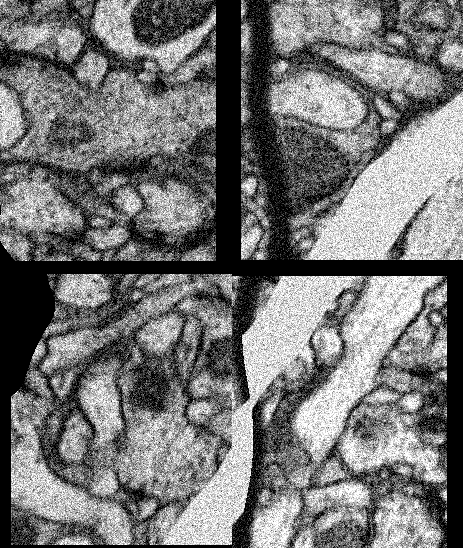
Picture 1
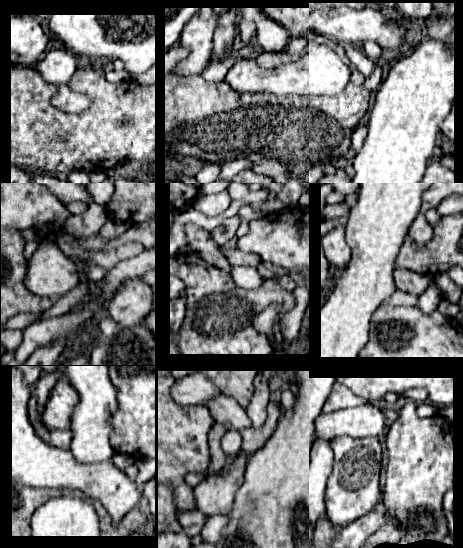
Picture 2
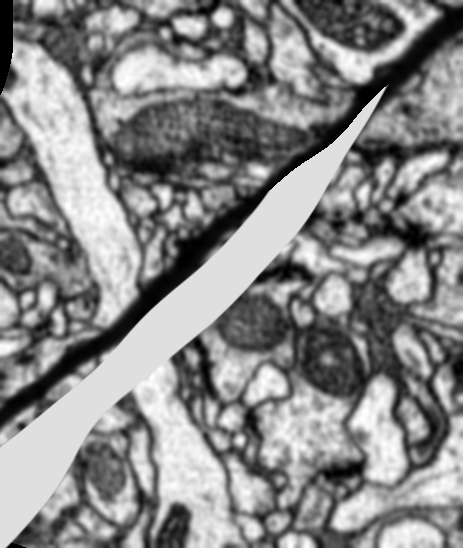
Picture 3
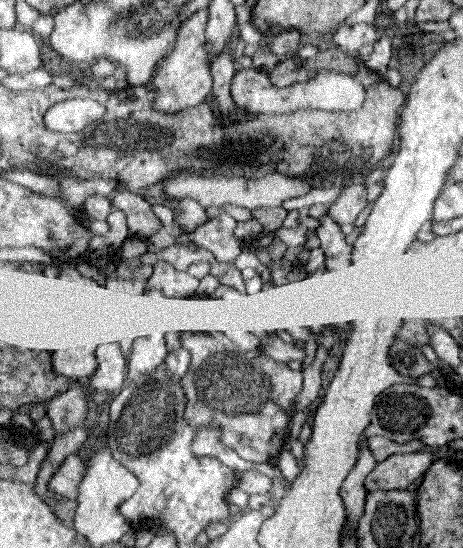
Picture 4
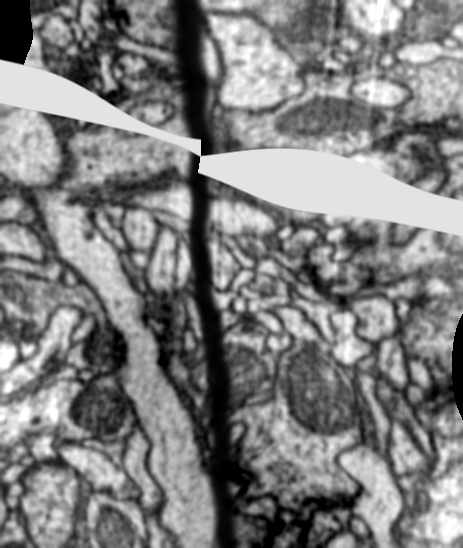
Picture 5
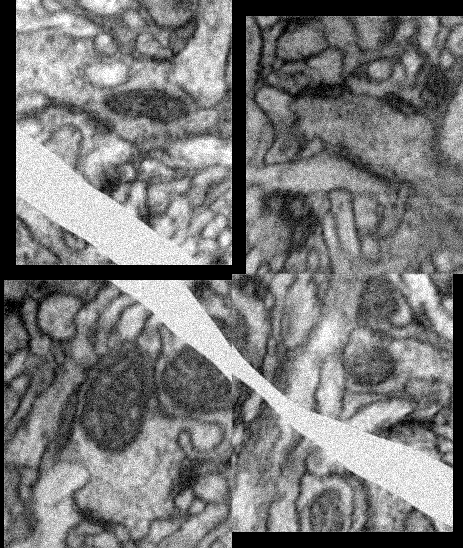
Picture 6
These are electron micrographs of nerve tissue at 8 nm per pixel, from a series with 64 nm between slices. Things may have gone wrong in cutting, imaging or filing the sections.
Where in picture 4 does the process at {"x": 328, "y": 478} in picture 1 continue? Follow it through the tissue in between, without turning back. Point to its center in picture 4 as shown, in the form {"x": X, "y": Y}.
{"x": 382, "y": 448}

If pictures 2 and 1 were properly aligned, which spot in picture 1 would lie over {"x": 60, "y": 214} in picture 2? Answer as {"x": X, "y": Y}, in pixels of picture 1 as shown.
{"x": 80, "y": 226}

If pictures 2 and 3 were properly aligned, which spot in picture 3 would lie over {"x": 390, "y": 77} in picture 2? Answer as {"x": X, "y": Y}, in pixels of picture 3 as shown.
{"x": 72, "y": 83}

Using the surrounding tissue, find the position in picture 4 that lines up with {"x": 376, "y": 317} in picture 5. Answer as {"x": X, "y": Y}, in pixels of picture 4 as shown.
{"x": 77, "y": 355}

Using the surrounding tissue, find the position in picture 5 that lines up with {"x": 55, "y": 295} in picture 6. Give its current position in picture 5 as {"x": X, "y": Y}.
{"x": 375, "y": 296}

